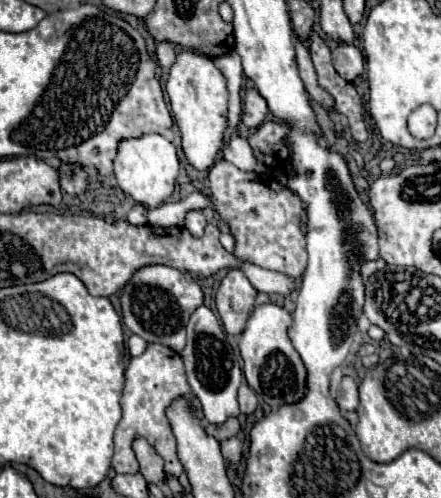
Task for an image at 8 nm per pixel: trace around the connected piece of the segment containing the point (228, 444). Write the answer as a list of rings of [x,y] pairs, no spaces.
[[[236,436],[224,440],[222,442],[222,452],[224,452],[226,462],[230,462],[232,468],[236,468],[238,460],[240,460],[240,454],[242,454],[242,440],[238,440]]]

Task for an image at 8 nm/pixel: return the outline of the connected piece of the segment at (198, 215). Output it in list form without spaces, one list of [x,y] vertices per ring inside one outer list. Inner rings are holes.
[[[190,210],[190,212],[186,214],[184,228],[190,230],[190,234],[194,234],[194,236],[202,236],[204,226],[206,226],[206,218],[204,218],[204,214],[202,214],[200,210]]]

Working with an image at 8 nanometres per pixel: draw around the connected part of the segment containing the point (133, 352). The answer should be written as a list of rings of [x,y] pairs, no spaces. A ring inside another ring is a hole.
[[[132,334],[127,341],[127,347],[131,356],[139,356],[146,348],[146,341],[136,334]]]

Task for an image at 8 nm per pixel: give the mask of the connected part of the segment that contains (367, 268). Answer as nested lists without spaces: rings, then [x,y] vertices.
[[[379,258],[375,261],[365,261],[362,262],[362,279],[367,280],[376,271],[384,270],[386,268],[386,262]]]

